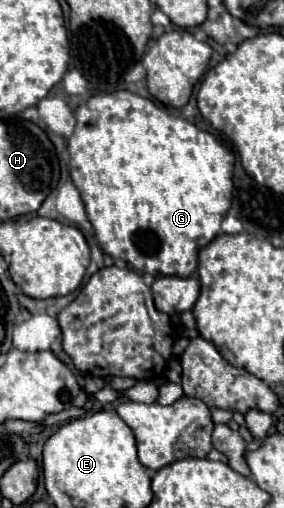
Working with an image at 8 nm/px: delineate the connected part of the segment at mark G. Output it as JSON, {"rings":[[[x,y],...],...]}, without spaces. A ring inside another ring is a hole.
{"rings":[[[130,91],[92,95],[76,109],[76,127],[68,139],[68,153],[72,183],[86,205],[102,251],[130,263],[136,271],[140,271],[144,259],[148,259],[148,267],[152,267],[152,259],[176,263],[176,255],[180,259],[184,255],[198,259],[198,251],[220,233],[220,223],[230,209],[234,153],[214,135],[200,131],[152,99]]]}

